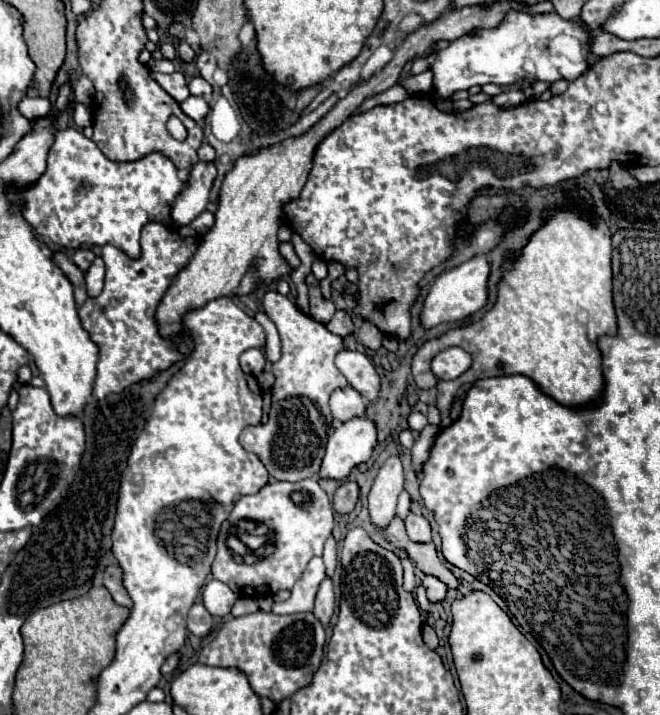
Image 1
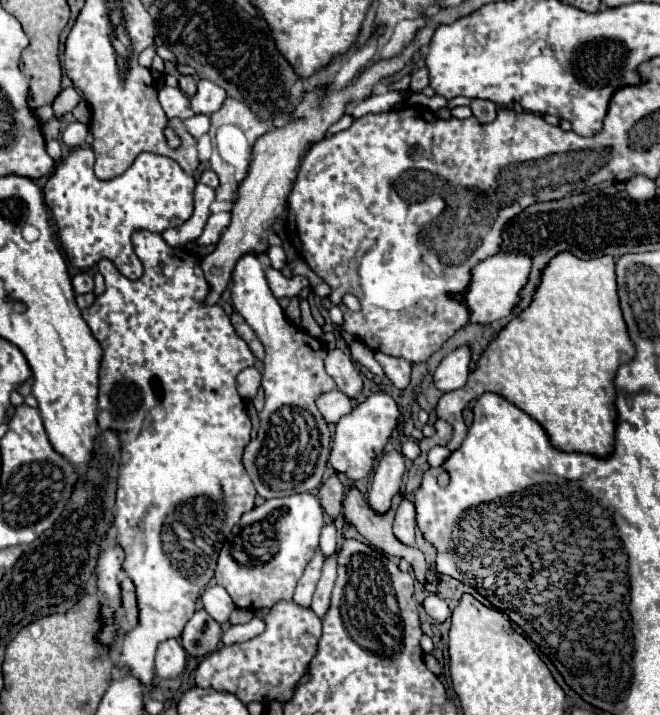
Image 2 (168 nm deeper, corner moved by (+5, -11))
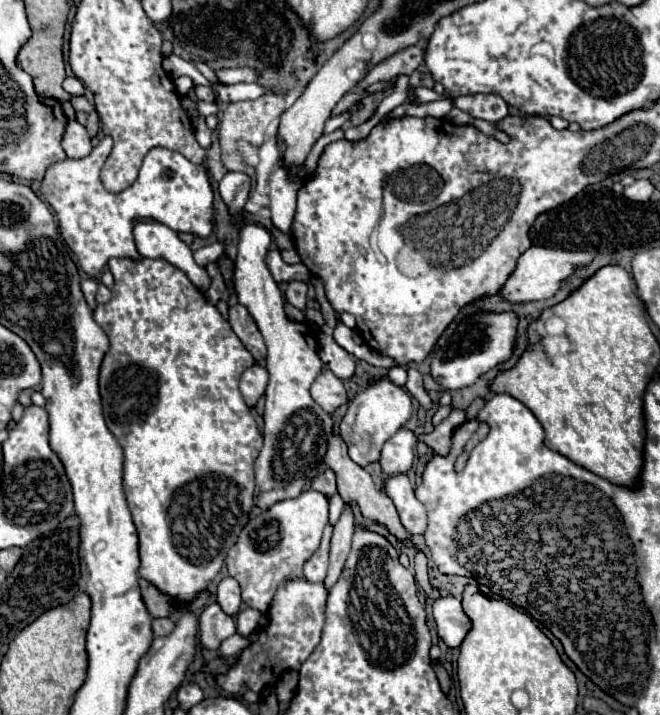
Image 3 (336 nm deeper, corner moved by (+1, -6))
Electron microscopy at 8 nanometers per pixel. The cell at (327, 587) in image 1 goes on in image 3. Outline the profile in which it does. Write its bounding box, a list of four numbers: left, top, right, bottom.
[325,505,355,589]

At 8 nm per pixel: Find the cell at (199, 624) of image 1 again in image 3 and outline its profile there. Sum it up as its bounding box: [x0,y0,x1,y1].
[199,603,237,649]

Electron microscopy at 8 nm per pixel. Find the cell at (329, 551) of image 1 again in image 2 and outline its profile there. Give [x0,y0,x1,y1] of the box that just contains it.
[321,522,337,556]

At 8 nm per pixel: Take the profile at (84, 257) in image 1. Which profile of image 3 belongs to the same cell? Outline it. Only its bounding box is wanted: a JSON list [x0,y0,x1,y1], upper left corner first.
[81,279,99,309]

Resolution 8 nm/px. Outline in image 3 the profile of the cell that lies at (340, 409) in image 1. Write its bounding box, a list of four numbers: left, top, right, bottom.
[311,369,347,411]

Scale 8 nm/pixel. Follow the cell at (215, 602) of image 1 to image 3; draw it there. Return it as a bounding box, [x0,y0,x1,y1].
[217,577,241,615]

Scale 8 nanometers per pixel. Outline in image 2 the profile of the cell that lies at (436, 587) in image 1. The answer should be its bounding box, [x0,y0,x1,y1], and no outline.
[423,594,451,622]

